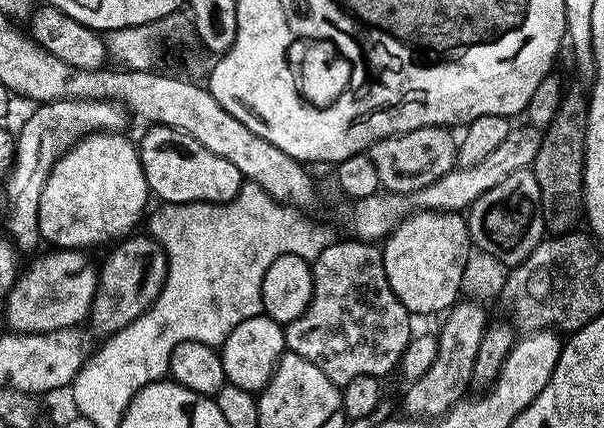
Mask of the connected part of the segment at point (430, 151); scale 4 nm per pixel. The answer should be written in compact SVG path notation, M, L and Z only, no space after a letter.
M424 126L420 130L408 130L387 140L377 140L368 149L372 166L380 174L382 188L387 192L415 192L424 186L432 186L436 178L444 178L458 162L458 140L446 126Z

